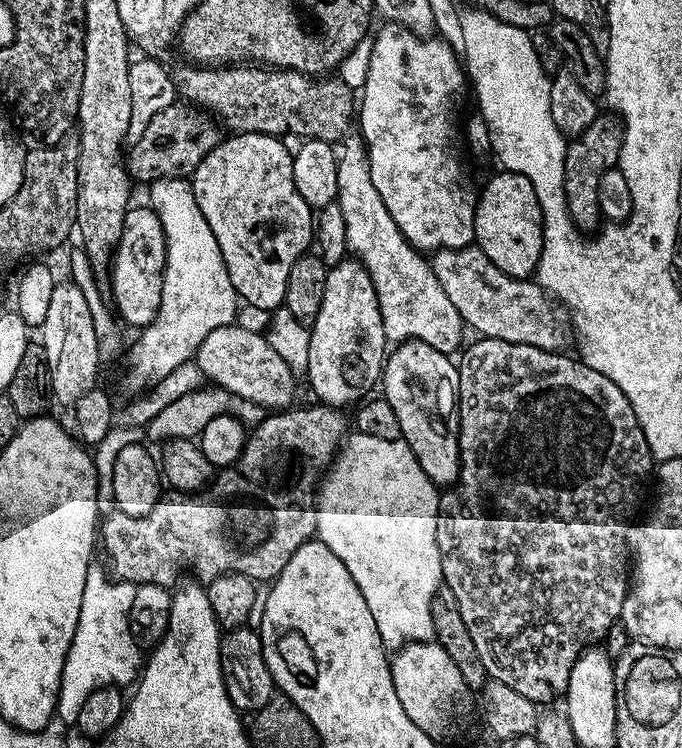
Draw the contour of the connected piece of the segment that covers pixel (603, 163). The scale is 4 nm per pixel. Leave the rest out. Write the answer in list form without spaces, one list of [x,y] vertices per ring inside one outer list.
[[[597,115],[586,131],[575,137],[564,150],[564,207],[573,226],[581,233],[592,234],[601,227],[602,217],[598,206],[598,181],[602,173],[617,167],[620,143],[624,141],[624,129],[615,115]]]

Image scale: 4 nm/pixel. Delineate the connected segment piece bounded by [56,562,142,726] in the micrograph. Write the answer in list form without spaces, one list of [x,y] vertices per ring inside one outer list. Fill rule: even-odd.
[[[93,562],[86,570],[86,590],[82,590],[78,626],[74,630],[74,638],[68,641],[66,662],[60,669],[62,682],[56,716],[64,719],[69,726],[75,725],[78,710],[82,710],[82,702],[86,702],[94,690],[125,686],[128,683],[131,685],[142,672],[142,648],[133,640],[128,621],[136,585],[131,580],[113,578],[109,569],[101,564]]]

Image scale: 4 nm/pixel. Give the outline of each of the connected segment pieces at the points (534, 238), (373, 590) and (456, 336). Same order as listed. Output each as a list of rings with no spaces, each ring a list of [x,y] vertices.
[[[496,170],[496,173],[494,173],[493,176],[485,182],[484,189],[479,189],[476,197],[474,234],[476,235],[476,239],[474,241],[475,247],[480,248],[486,254],[486,258],[490,258],[490,262],[494,262],[494,266],[498,266],[498,270],[502,270],[511,276],[518,276],[521,278],[531,277],[536,271],[536,267],[538,266],[538,258],[542,254],[542,246],[544,245],[544,223],[542,222],[542,210],[538,206],[538,194],[534,194],[534,186],[530,186],[530,178],[526,178],[522,172]]]
[[[353,431],[343,441],[335,460],[325,472],[328,473],[325,476],[323,473],[316,494],[316,536],[322,542],[326,542],[326,546],[330,546],[330,550],[334,550],[334,554],[338,554],[338,558],[342,558],[342,562],[346,562],[346,570],[350,570],[354,582],[358,582],[358,590],[362,590],[362,598],[366,598],[366,606],[370,606],[370,614],[374,614],[374,626],[378,626],[378,634],[382,638],[385,649],[399,650],[405,644],[413,644],[415,640],[433,639],[434,622],[430,614],[430,602],[436,591],[442,587],[444,578],[440,561],[440,547],[436,541],[436,523],[440,513],[441,498],[437,485],[433,484],[430,478],[426,478],[426,470],[422,470],[422,466],[418,466],[414,450],[410,450],[410,446],[403,438],[399,440],[370,438],[370,434],[362,434],[358,431]]]
[[[359,135],[345,137],[336,165],[340,191],[336,193],[335,203],[342,206],[342,218],[346,218],[348,250],[364,265],[374,282],[385,341],[421,340],[439,352],[459,353],[460,335],[466,332],[464,320],[454,310],[454,302],[450,302],[446,290],[442,290],[442,282],[438,282],[431,263],[408,243],[394,218],[390,218],[386,202],[378,198],[378,190],[374,190],[370,178],[368,149]]]

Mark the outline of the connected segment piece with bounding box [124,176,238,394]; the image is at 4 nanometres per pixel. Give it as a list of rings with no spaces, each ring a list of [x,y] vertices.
[[[175,176],[151,181],[147,203],[158,214],[166,238],[166,262],[162,282],[162,302],[158,314],[149,324],[143,325],[140,337],[127,349],[128,369],[124,384],[132,394],[152,389],[166,374],[177,369],[184,360],[196,355],[202,338],[218,326],[226,326],[236,319],[238,297],[230,282],[222,250],[214,239],[210,222],[202,218],[194,198],[191,179]]]

